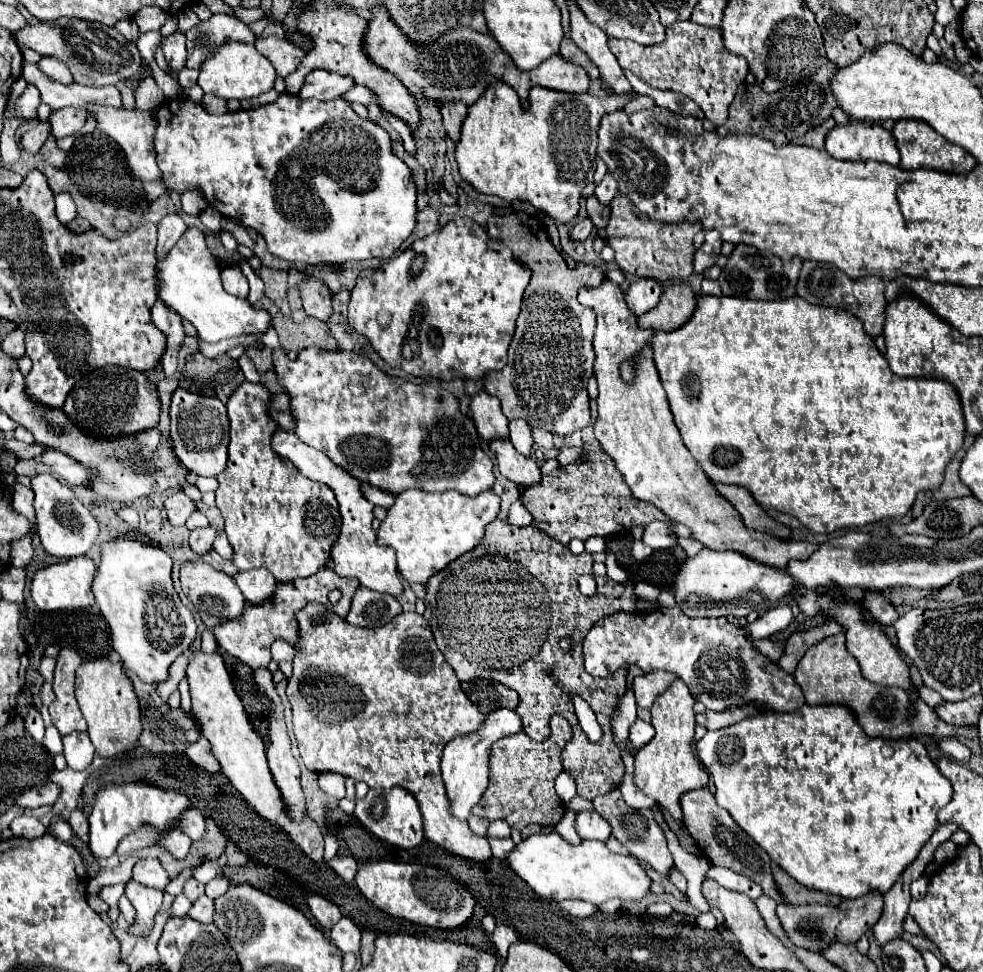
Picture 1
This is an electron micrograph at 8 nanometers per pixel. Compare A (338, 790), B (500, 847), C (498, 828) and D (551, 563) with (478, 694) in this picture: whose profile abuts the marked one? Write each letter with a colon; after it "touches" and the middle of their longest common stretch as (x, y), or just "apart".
A: apart
B: apart
C: apart
D: touches (499, 683)

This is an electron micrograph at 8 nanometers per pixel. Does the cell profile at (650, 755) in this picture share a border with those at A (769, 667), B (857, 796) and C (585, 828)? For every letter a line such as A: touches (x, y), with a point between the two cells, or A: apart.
A: touches (688, 688)
B: touches (701, 764)
C: apart

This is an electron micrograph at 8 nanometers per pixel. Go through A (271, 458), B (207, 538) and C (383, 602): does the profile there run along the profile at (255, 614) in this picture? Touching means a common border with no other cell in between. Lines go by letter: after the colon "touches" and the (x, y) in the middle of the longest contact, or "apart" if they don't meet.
A: touches (303, 577)
B: apart
C: touches (350, 601)

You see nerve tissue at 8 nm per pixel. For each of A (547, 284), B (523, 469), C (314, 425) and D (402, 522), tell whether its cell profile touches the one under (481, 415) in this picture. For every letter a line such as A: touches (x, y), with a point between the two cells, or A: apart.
A: touches (499, 404)
B: touches (498, 439)
C: touches (474, 425)
D: apart

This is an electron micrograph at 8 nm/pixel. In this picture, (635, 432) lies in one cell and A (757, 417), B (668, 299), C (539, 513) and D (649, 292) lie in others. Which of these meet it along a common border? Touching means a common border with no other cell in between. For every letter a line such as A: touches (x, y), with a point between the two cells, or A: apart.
A: touches (672, 413)
B: touches (643, 328)
C: touches (630, 489)
D: touches (628, 305)

